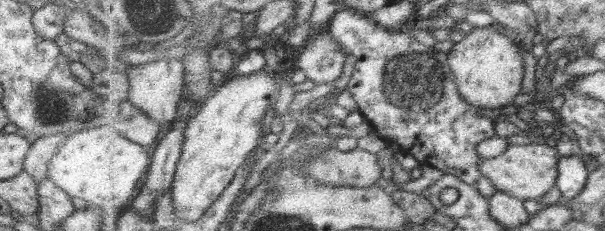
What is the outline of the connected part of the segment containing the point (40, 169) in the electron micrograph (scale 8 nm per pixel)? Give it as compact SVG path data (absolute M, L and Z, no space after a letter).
M74 131L39 137L30 144L29 150L22 160L21 171L30 175L37 187L46 177L50 158L56 153L56 150L61 146L61 143L64 143L64 137L72 133L74 133Z

